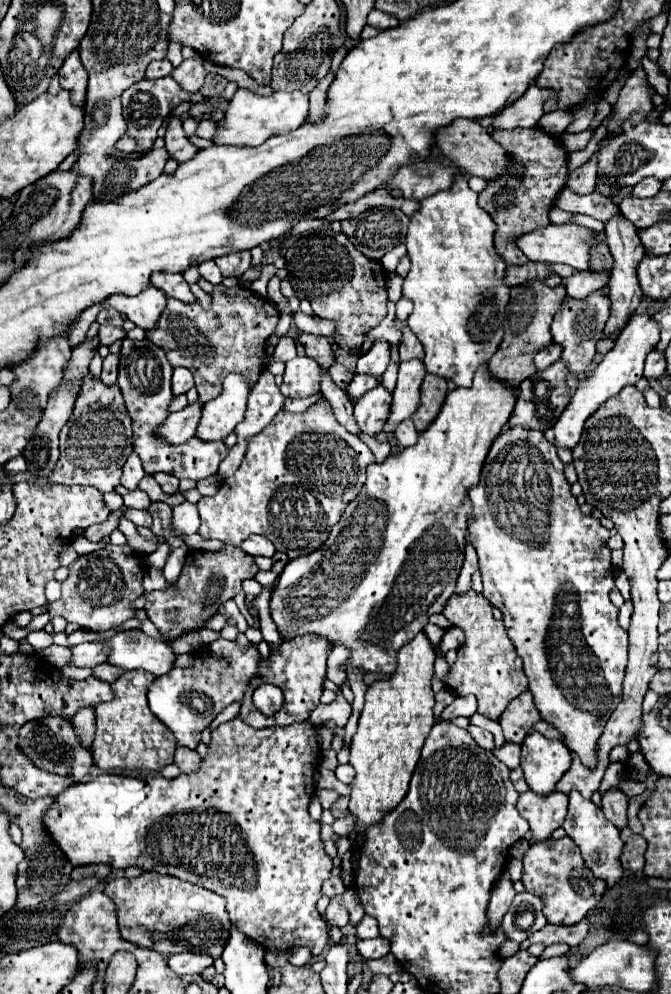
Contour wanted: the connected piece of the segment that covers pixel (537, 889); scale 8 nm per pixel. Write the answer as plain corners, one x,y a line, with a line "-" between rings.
564,836
560,840
542,840
530,846
530,850
522,858
524,862
524,874
522,882
528,892
542,898
542,912
550,924
566,924
572,926
580,922
588,910
592,910
602,894
606,892
606,882
596,878
592,870
584,864
584,858
580,854
580,848
572,842
572,838

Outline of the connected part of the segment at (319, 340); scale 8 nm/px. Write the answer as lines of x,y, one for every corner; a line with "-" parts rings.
300,334
298,342
306,348
306,354
310,358
314,358
324,370
330,368
330,364
334,362
332,358
332,346
330,346
330,340
324,338
324,336
314,336
314,334

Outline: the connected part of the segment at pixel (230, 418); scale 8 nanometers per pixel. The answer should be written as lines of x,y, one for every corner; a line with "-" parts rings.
230,372
224,378
220,396
204,404
202,418
196,430
200,440
224,440
246,414
246,400
252,390
248,378
238,372

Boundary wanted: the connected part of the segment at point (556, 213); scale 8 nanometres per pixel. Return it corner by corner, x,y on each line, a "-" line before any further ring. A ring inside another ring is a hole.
556,205
552,206
549,214
550,221
554,224
568,223
573,216
574,214
561,210

